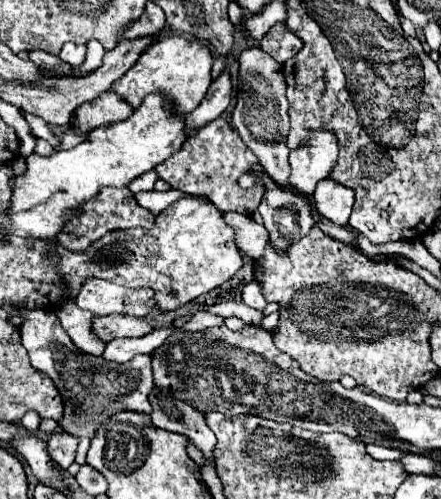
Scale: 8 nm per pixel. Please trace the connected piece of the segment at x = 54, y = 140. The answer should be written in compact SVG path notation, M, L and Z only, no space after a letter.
M24 113L24 119L30 123L30 129L32 129L32 133L34 133L36 137L48 141L52 147L58 147L58 145L60 145L60 139L48 129L46 121L42 121L40 117L34 117L34 115L30 115L30 113Z

